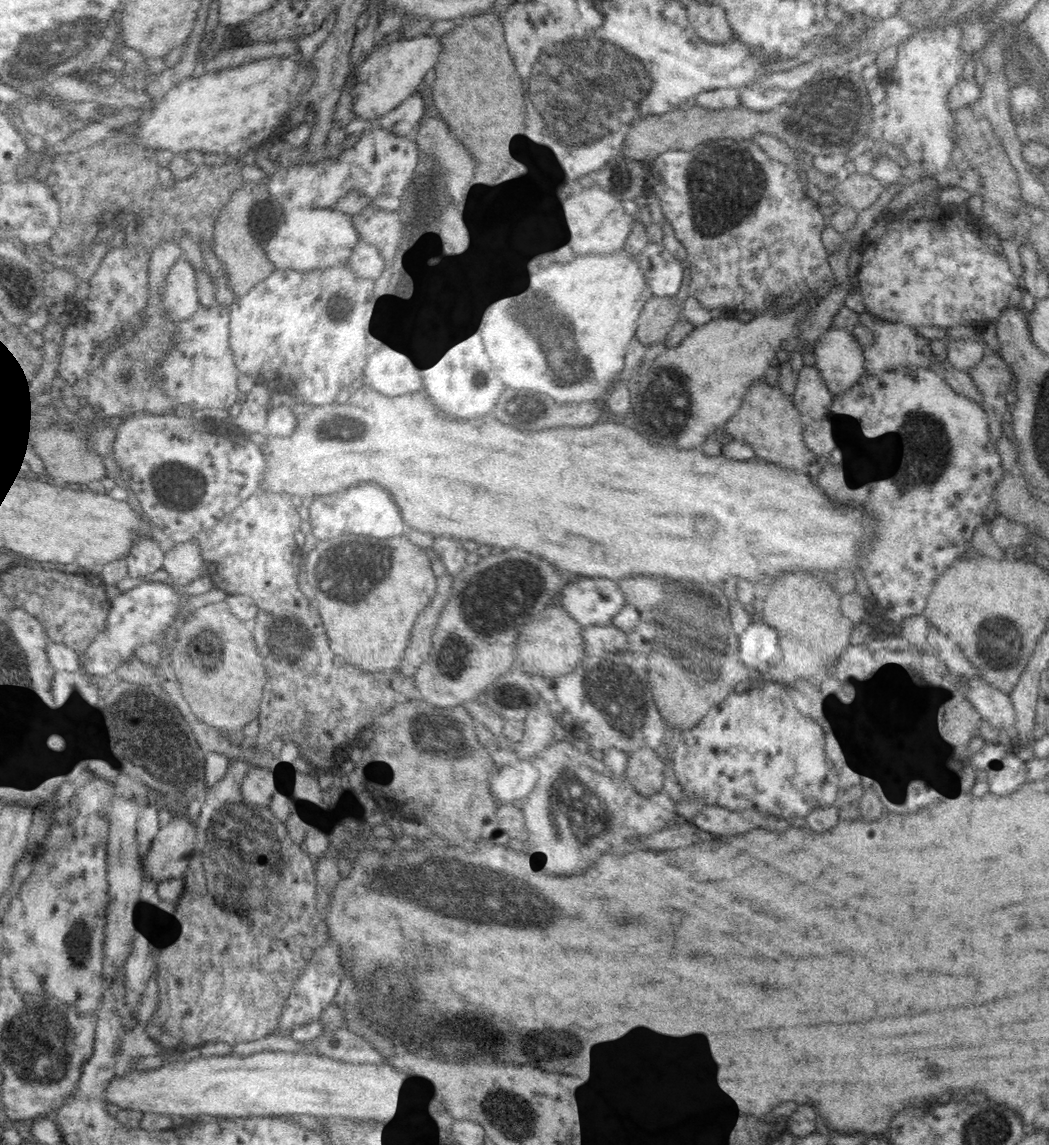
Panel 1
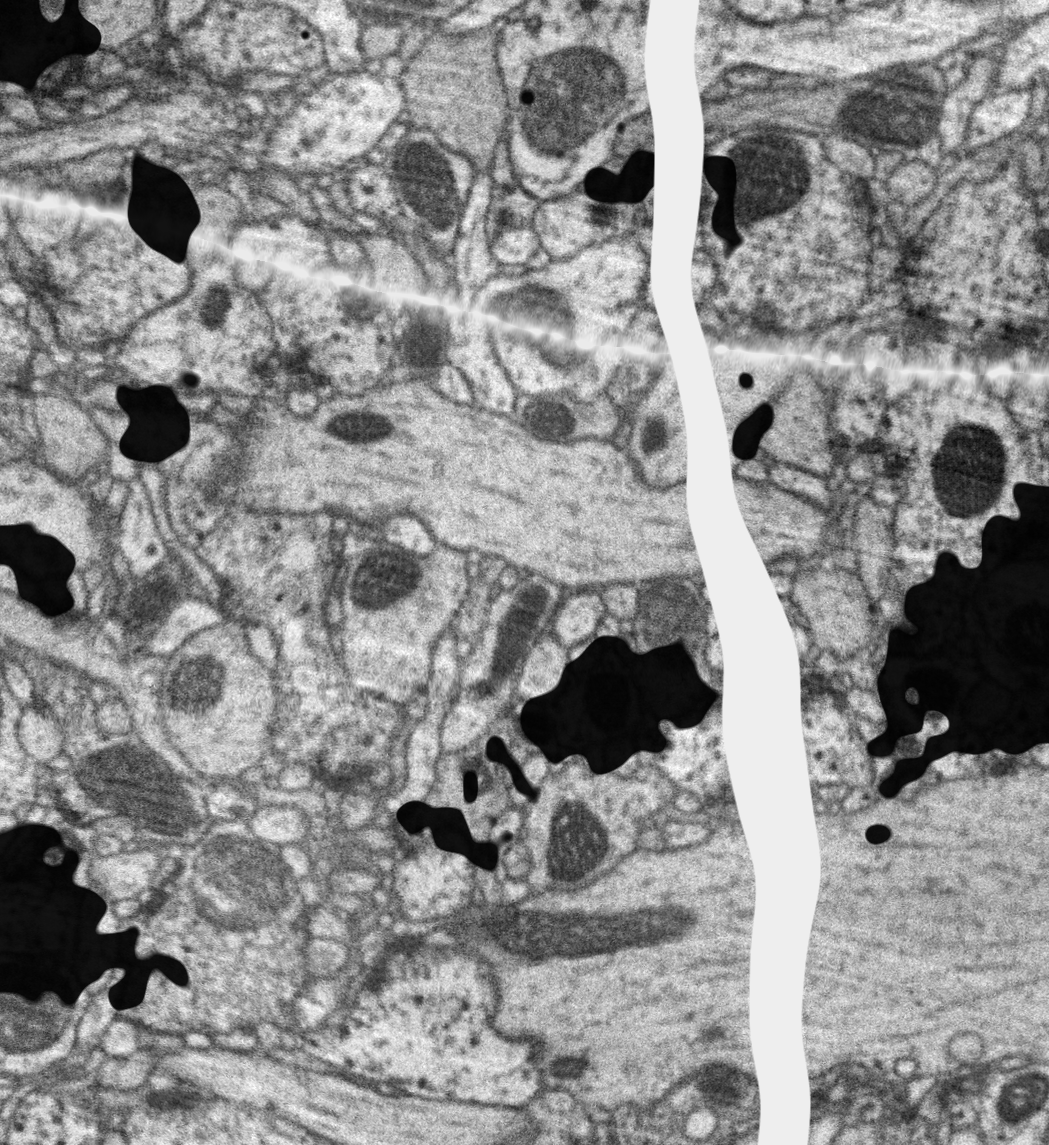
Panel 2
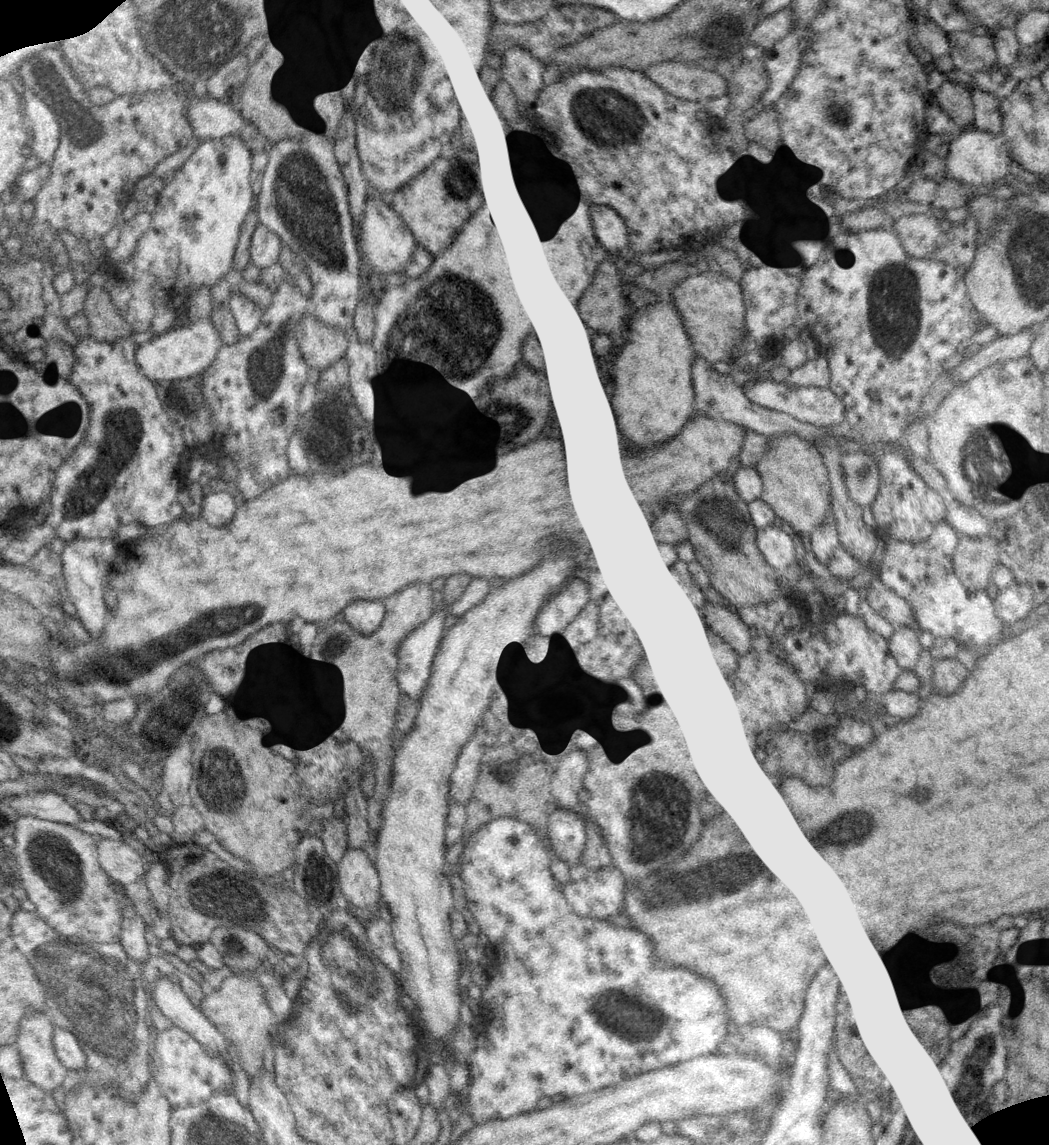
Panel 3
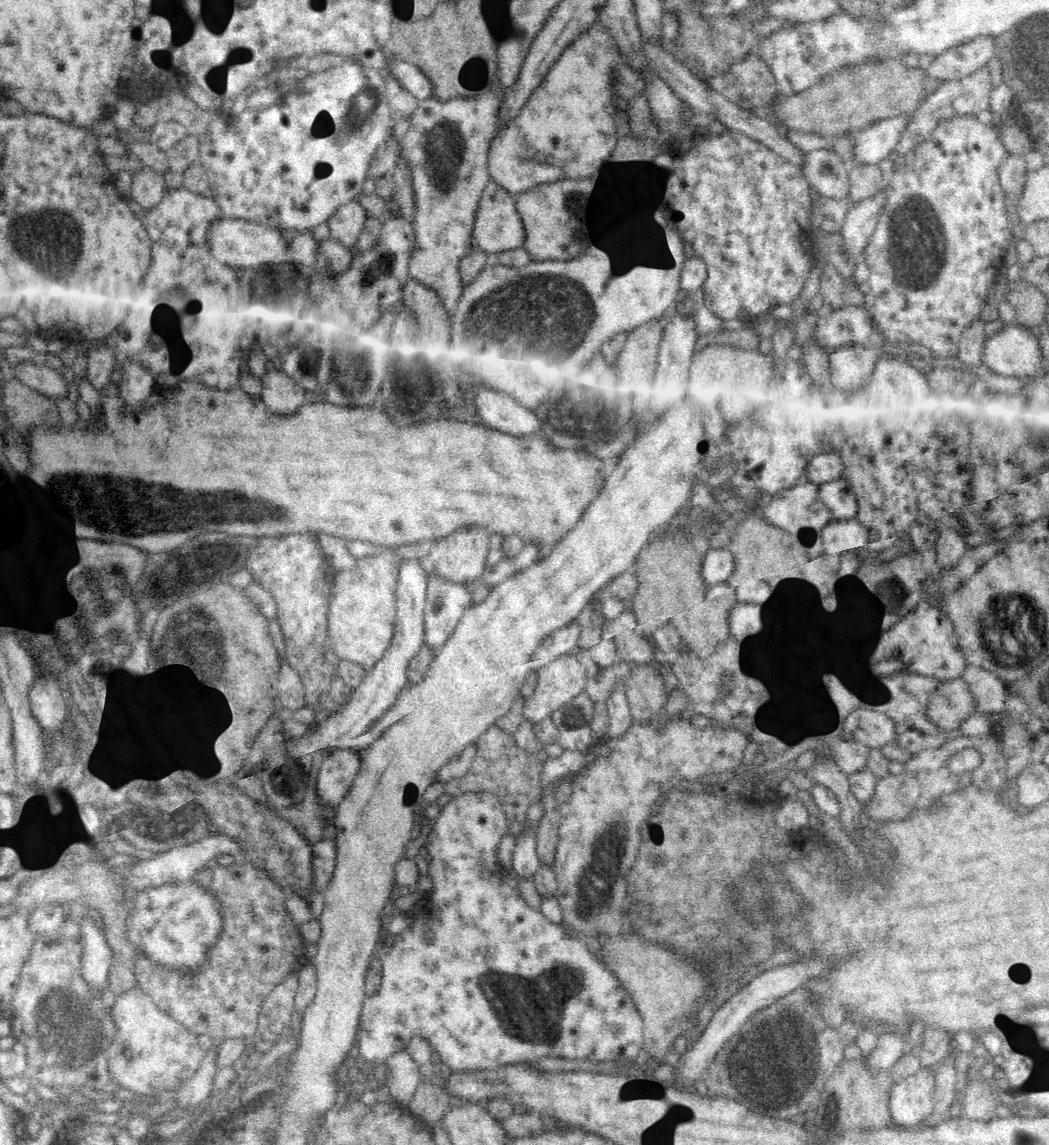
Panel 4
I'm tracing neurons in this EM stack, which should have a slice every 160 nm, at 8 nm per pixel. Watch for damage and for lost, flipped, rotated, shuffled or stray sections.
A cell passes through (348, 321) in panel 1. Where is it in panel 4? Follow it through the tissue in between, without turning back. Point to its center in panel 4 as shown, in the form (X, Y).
(374, 282)

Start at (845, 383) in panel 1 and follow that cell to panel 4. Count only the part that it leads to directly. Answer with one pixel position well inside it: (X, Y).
(851, 365)

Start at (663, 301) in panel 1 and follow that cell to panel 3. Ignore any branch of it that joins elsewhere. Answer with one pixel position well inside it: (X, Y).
(603, 309)

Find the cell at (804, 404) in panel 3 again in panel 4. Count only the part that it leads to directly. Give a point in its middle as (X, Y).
(845, 541)

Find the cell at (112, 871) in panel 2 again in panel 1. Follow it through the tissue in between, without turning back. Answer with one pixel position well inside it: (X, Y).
(169, 855)

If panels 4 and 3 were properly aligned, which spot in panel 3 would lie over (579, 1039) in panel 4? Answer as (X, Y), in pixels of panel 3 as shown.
(698, 1022)

